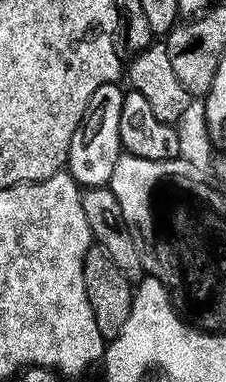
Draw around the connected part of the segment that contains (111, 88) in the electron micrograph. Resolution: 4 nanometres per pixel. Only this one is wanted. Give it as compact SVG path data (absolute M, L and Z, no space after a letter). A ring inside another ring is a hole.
M118 83L101 85L96 87L92 99L88 99L84 119L80 119L76 135L72 135L72 147L68 147L68 159L65 164L70 178L80 187L95 189L101 185L109 186L116 159L124 156L120 143L120 107L123 92L123 86Z

